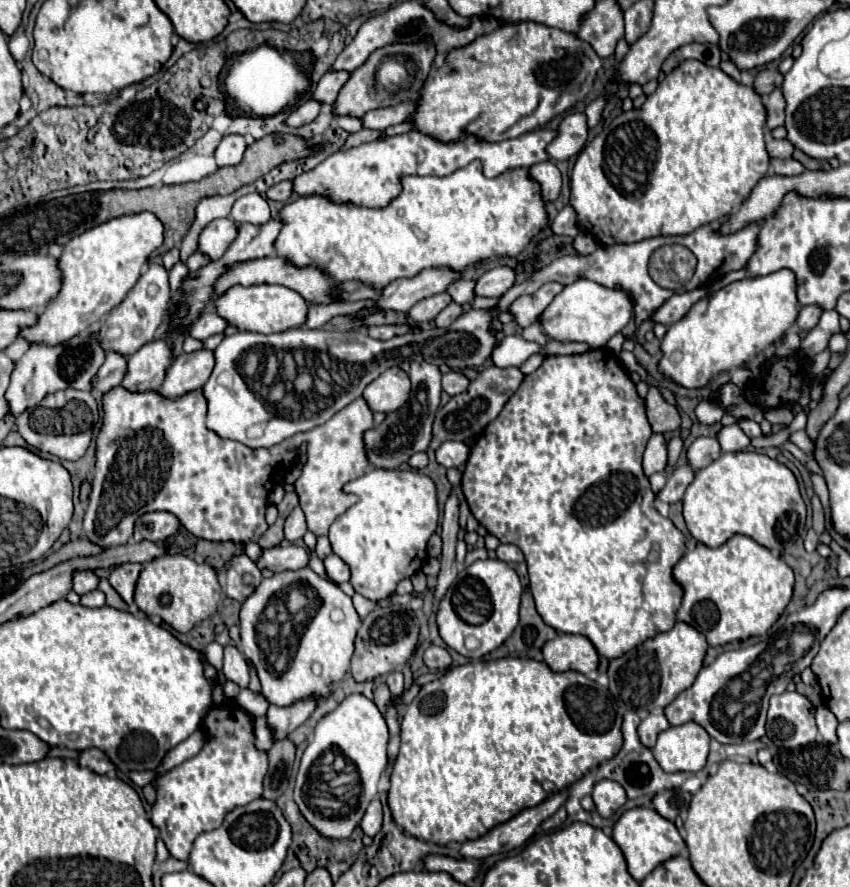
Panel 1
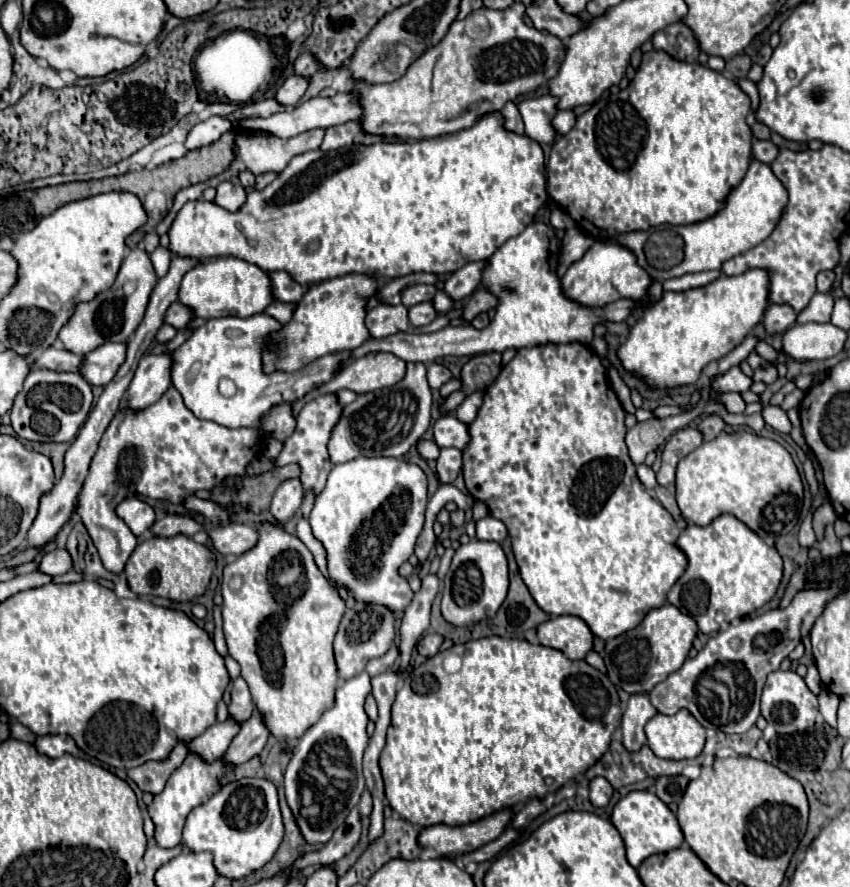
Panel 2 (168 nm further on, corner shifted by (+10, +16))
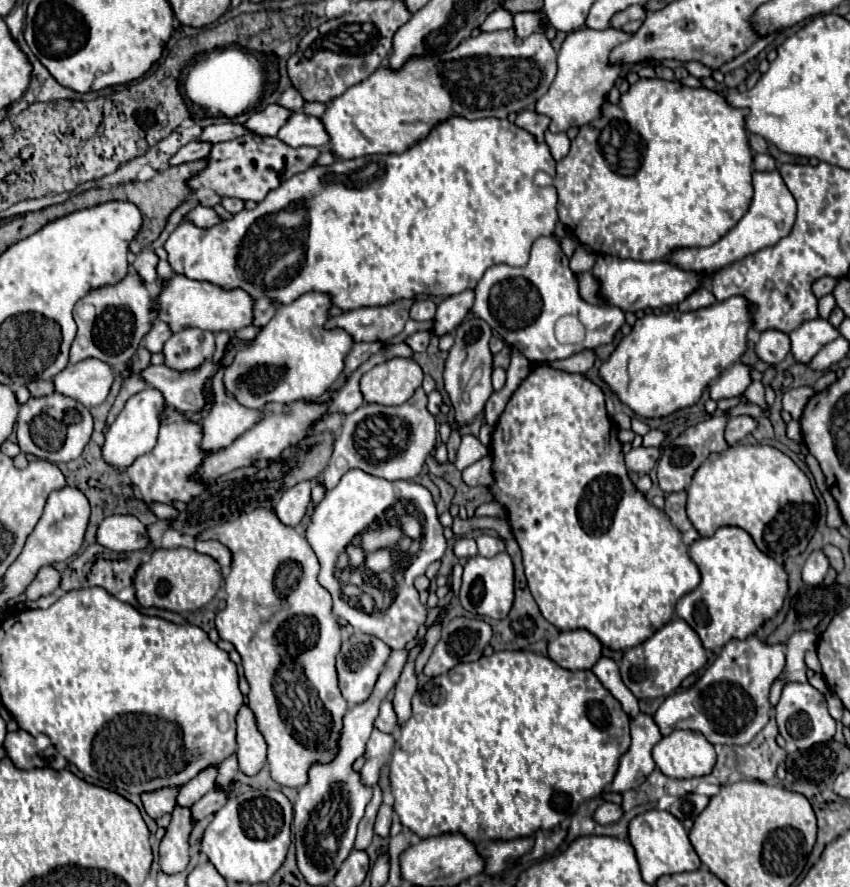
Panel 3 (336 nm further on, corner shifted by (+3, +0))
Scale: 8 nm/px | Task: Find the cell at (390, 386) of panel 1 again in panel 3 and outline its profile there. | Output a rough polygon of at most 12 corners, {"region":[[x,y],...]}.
{"region":[[408,358],[374,366],[360,378],[370,404],[402,404],[422,384]]}

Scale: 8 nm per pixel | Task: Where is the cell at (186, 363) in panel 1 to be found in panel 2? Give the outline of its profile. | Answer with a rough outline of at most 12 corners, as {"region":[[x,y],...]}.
{"region":[[145,354],[125,394],[129,410],[145,410],[171,386],[167,356]]}

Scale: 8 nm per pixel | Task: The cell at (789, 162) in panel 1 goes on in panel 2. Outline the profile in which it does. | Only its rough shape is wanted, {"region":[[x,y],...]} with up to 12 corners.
{"region":[[771,140],[753,142],[753,156],[771,164],[779,148]]}

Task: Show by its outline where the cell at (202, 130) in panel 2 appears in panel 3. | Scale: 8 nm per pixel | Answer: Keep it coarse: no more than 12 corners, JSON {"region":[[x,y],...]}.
{"region":[[194,140],[170,160],[172,166],[206,158],[212,144]]}

